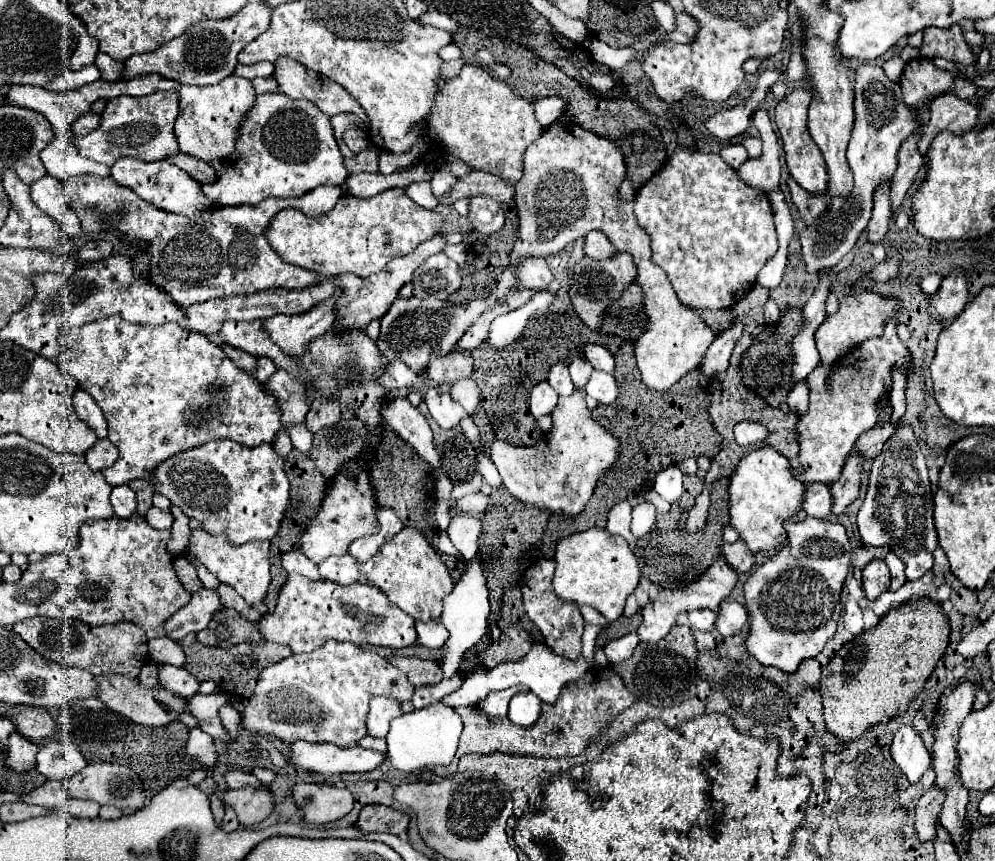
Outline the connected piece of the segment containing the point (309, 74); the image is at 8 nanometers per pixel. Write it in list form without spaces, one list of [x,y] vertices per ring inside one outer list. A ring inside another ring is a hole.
[[[279,57],[275,63],[275,81],[279,83],[279,93],[289,95],[291,99],[309,99],[313,101],[323,113],[327,115],[337,115],[337,113],[355,113],[359,117],[359,125],[363,131],[367,131],[367,117],[363,115],[363,109],[355,103],[355,99],[351,99],[351,95],[347,95],[347,91],[343,87],[339,87],[337,83],[333,83],[331,79],[327,79],[325,75],[319,75],[311,69],[307,69],[303,63],[291,59],[291,57]]]

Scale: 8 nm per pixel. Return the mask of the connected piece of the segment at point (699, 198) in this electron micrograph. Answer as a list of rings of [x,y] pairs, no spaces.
[[[679,151],[675,155],[671,155],[667,159],[667,163],[663,165],[661,171],[657,171],[635,195],[635,217],[639,221],[641,227],[645,227],[651,235],[651,249],[653,249],[653,263],[663,267],[679,301],[685,307],[701,307],[701,309],[723,309],[723,307],[731,307],[733,303],[737,303],[753,285],[755,285],[755,277],[757,273],[765,267],[765,263],[775,255],[777,251],[777,235],[775,235],[775,225],[773,225],[773,213],[771,213],[771,205],[769,199],[763,191],[757,191],[745,183],[741,183],[741,179],[737,177],[735,169],[731,169],[721,155],[711,155],[711,153],[691,153],[691,151]]]

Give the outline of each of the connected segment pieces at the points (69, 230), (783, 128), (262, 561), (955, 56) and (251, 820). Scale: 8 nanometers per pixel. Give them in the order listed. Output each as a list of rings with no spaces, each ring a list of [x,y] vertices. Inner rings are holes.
[[[41,177],[31,185],[31,197],[39,205],[39,209],[59,223],[61,231],[67,237],[77,237],[81,233],[81,223],[75,211],[69,207],[69,199],[65,195],[65,183],[55,177]]]
[[[795,89],[793,93],[785,95],[775,107],[775,123],[777,123],[781,139],[783,139],[783,149],[785,149],[787,167],[789,167],[791,177],[803,189],[807,189],[811,193],[821,193],[827,185],[827,171],[825,171],[823,155],[807,131],[807,107],[811,103],[811,97],[813,97],[811,89]]]
[[[191,529],[191,539],[187,543],[187,559],[191,563],[203,563],[211,573],[215,573],[215,577],[225,583],[231,585],[255,611],[259,611],[261,615],[267,613],[267,607],[263,603],[267,587],[271,583],[271,573],[269,573],[269,541],[249,541],[245,545],[229,545],[227,539],[223,537],[213,537],[207,535],[203,529]]]
[[[953,25],[949,29],[937,29],[937,27],[927,27],[923,45],[921,45],[921,55],[923,57],[945,57],[955,63],[971,65],[973,55],[979,53],[979,49],[971,49],[961,33],[959,25]]]
[[[243,787],[239,791],[227,789],[223,793],[223,803],[237,813],[239,823],[243,827],[251,827],[251,825],[263,821],[271,813],[273,801],[275,801],[275,797],[269,789]]]

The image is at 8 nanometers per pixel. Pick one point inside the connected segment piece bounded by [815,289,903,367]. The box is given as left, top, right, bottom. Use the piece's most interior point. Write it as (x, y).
(861, 316)

